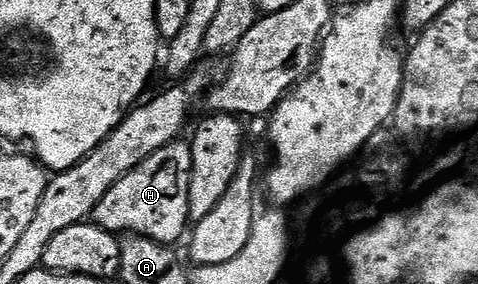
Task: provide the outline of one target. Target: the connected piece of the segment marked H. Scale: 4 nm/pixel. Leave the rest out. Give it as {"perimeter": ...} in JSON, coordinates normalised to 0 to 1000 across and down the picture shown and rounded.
{"perimeter":[[[372,493],[354,500],[341,521],[333,521],[316,549],[287,581],[274,606],[266,606],[241,644],[215,690],[215,704],[203,711],[190,757],[192,778],[201,792],[213,796],[220,810],[230,810],[236,824],[259,831],[268,820],[289,824],[301,838],[314,838],[326,852],[347,859],[370,859],[370,849],[389,820],[397,792],[395,761],[395,637],[400,634],[400,511],[393,496]]]}

